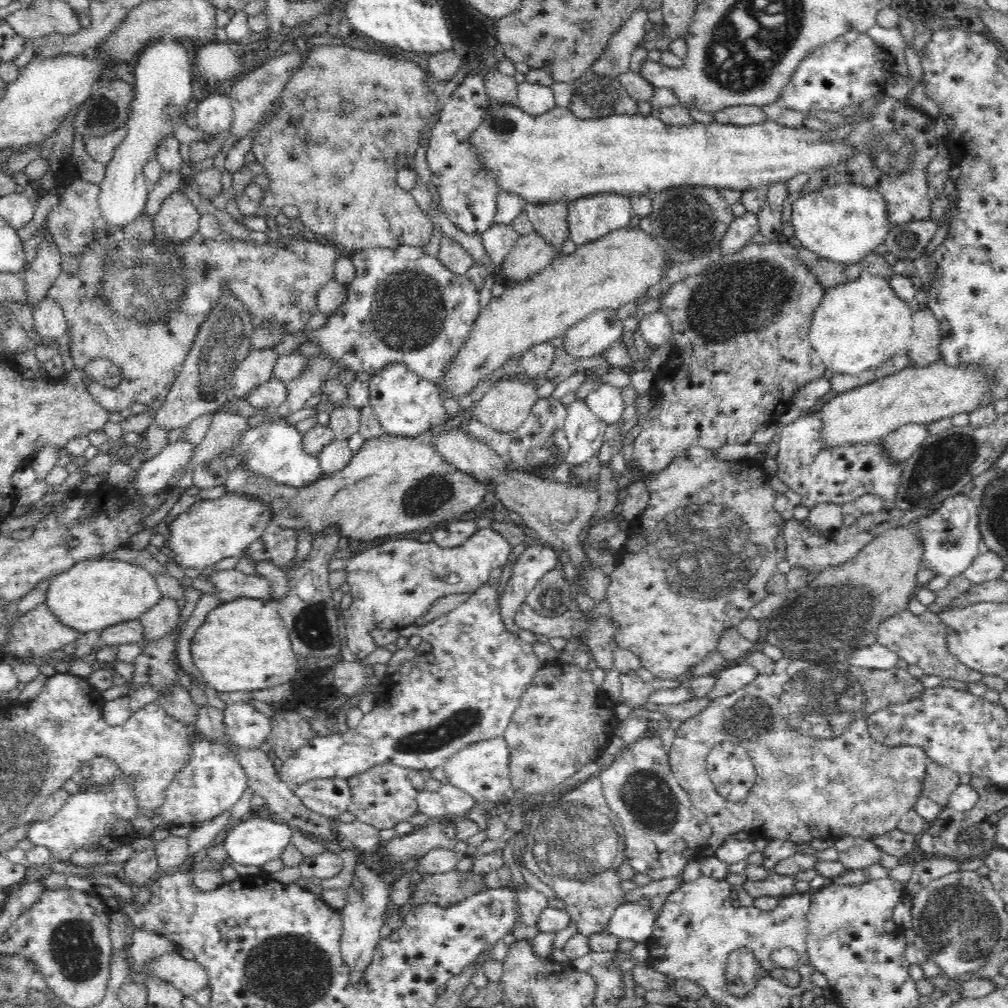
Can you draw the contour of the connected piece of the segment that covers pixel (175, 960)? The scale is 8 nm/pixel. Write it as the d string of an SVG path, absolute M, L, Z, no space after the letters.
M168 952L148 965L148 970L158 978L172 983L185 997L193 997L198 990L206 988L208 973L196 959L184 959L179 953Z

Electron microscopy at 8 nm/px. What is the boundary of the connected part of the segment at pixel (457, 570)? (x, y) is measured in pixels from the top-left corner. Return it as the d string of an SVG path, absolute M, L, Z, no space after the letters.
M489 527L479 529L469 541L455 548L441 548L433 541L419 542L414 535L408 535L406 539L390 539L381 546L360 552L346 564L346 580L354 598L350 608L342 611L349 649L356 655L357 660L361 661L377 649L370 635L371 630L388 628L407 632L417 618L430 611L436 600L450 594L474 593L484 583L488 583L492 569L502 569L509 562L511 550L511 545Z

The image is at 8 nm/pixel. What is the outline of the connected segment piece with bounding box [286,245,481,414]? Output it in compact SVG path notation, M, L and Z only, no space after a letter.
M402 245L393 249L369 248L356 251L355 253L350 254L350 257L356 267L356 274L354 280L346 284L348 298L344 300L344 304L342 304L336 312L332 312L332 314L328 316L328 322L326 322L325 326L322 326L322 328L318 328L313 332L314 338L312 342L318 344L321 354L317 356L310 356L310 364L308 364L308 368L306 368L304 372L300 372L296 378L286 383L286 387L288 387L288 396L286 399L288 399L288 402L292 404L292 414L294 414L294 412L298 412L298 410L302 410L302 408L316 406L322 398L321 386L330 377L335 377L345 370L354 371L357 374L368 372L373 375L374 373L377 373L378 370L384 369L385 366L398 362L399 364L406 365L407 368L419 378L424 378L432 383L435 383L436 379L440 378L440 375L443 374L443 368L447 366L448 360L452 358L452 355L459 350L459 347L463 345L464 340L467 339L467 334L471 331L472 323L481 311L480 302L478 301L479 293L478 290L476 290L474 282L470 281L467 275L457 275L454 274L453 271L448 270L444 265L442 265L438 258L424 253L422 246Z

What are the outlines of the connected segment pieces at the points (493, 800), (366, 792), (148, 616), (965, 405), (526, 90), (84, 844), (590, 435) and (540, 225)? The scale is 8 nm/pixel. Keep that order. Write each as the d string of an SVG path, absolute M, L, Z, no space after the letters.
M502 736L475 742L459 750L447 758L443 769L450 784L470 794L478 803L490 807L505 801L506 790L512 788L509 766L510 749Z
M392 763L373 766L349 778L352 800L348 811L358 820L376 828L394 828L398 822L404 822L418 813L417 794L425 789L425 782L418 770Z
M164 596L148 613L142 614L140 619L145 633L140 645L146 646L151 640L157 641L176 629L180 612L177 601Z
M938 360L929 365L908 366L897 373L877 378L874 382L866 383L864 386L839 393L821 408L820 414L824 429L821 436L826 443L832 446L842 446L845 443L869 443L877 439L883 439L888 434L898 430L907 424L926 425L929 422L941 418L948 418L960 412L971 413L988 402L990 396L990 383L984 369L970 367L970 363L959 365L948 365Z
M527 81L519 84L515 104L522 111L532 115L545 114L556 107L555 95L550 87L530 84Z
M119 773L118 775L120 775L120 779L116 780L116 782L114 782L114 784L106 784L106 786L96 786L95 784L91 784L89 783L89 787L84 790L84 791L79 791L76 794L72 794L67 798L67 802L66 804L64 804L64 806L61 808L61 810L58 810L57 814L54 814L54 817L49 818L49 819L45 819L42 821L33 821L30 822L28 825L28 829L27 829L27 838L28 840L30 840L30 842L32 842L33 846L46 846L46 848L50 849L51 852L51 858L52 861L69 861L72 858L72 855L78 850L78 849L87 849L88 847L91 847L92 845L100 845L99 844L99 838L101 836L111 836L111 828L113 827L113 822L117 821L118 819L126 819L126 821L130 821L130 825L131 821L134 820L134 818L138 818L140 816L146 816L143 814L142 810L139 809L138 807L138 800L135 799L135 796L133 795L133 793L131 792L131 785L127 784L127 781L124 780L122 778L122 774Z
M578 399L566 408L565 435L569 440L569 449L563 460L572 469L580 466L594 454L599 454L602 436L609 424L602 422L586 404L585 399Z
M528 202L524 205L524 210L532 221L534 230L553 243L557 257L569 234L566 202Z

